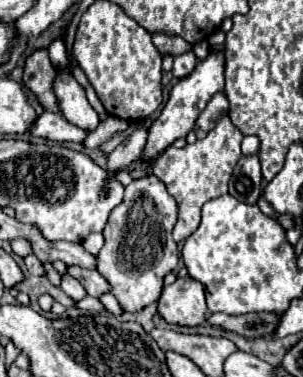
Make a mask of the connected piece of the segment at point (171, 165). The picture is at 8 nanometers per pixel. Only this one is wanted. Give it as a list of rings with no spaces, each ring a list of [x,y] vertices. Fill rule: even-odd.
[[[223,116],[203,140],[197,140],[195,144],[185,144],[183,148],[169,146],[155,162],[153,174],[167,186],[167,192],[179,204],[179,220],[173,228],[175,242],[183,242],[195,232],[201,218],[201,206],[207,200],[227,194],[227,182],[233,174],[233,166],[241,158],[241,140],[243,134],[231,124],[227,116]]]

